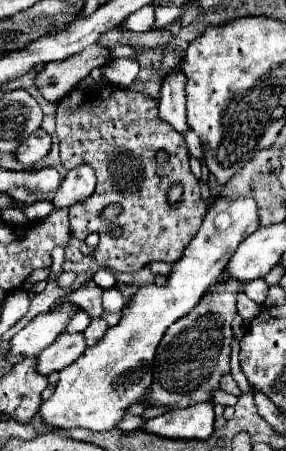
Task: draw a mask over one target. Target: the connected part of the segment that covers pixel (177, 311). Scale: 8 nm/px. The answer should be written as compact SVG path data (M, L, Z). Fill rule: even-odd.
M218 198L214 202L214 206L208 210L200 232L196 234L196 238L192 240L192 244L188 244L188 250L184 250L184 256L172 266L172 274L168 276L166 286L142 286L136 296L124 306L124 316L120 320L118 326L108 328L106 336L102 338L100 344L88 348L74 364L70 364L68 368L64 368L58 376L58 384L54 394L44 400L38 408L38 418L42 422L46 422L52 428L88 428L88 430L110 430L116 428L118 420L126 414L126 408L130 404L140 402L140 396L144 396L144 392L148 390L148 384L152 384L152 364L154 364L154 354L156 348L166 332L166 328L170 324L174 324L176 320L180 320L182 316L186 316L198 302L200 298L206 294L206 290L216 284L216 280L220 278L220 272L224 270L224 264L228 264L228 256L232 256L232 252L236 250L236 244L240 244L240 240L248 238L252 232L258 230L258 212L256 212L256 200L252 198L236 198L236 200L224 200Z

